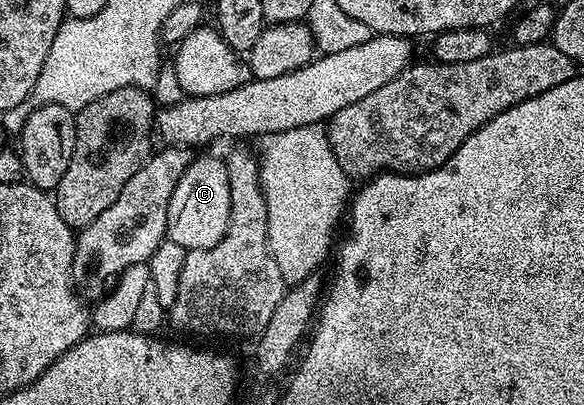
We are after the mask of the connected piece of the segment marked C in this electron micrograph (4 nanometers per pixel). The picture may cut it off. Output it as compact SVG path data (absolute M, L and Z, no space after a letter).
M210 155L191 158L184 177L176 181L176 189L168 205L166 238L185 251L212 249L224 237L230 220L230 178L225 162Z

